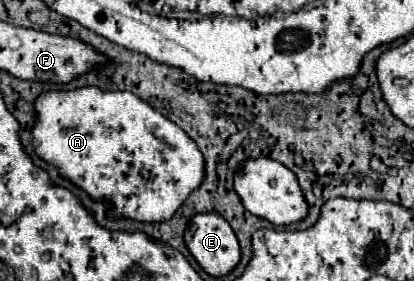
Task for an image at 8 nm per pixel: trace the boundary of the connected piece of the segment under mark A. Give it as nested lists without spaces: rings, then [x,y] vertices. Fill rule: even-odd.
[[[98,87],[44,91],[36,97],[34,111],[36,121],[30,133],[36,155],[54,165],[64,179],[86,191],[90,199],[108,203],[108,219],[124,217],[140,223],[164,223],[172,219],[176,209],[202,183],[204,159],[196,143],[130,91],[102,91]]]

